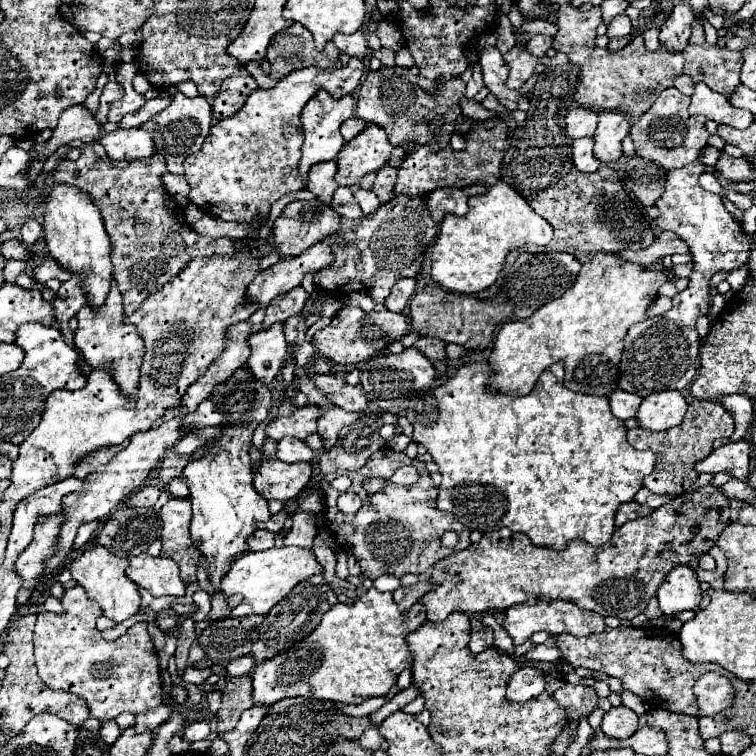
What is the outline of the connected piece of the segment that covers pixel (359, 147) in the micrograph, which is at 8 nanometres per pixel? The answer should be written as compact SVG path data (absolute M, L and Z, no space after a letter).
M366 127L336 155L338 185L356 185L366 173L378 171L390 157L392 143L380 127Z

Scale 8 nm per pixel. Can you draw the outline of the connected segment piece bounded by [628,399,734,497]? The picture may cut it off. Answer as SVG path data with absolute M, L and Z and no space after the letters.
M694 399L680 425L666 431L658 431L658 433L644 431L640 427L628 429L628 443L634 449L650 449L656 453L654 471L644 479L644 487L656 493L670 493L676 497L684 493L696 481L698 473L694 471L694 463L706 459L716 439L728 439L732 433L734 433L734 419L720 403Z

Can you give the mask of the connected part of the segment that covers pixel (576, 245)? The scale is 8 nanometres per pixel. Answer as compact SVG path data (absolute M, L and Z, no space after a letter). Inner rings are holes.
M602 165L594 173L580 173L572 169L568 175L564 175L564 179L560 179L558 185L536 195L532 207L554 227L552 241L538 249L572 253L580 263L588 263L598 251L638 251L650 247L654 241L654 233L644 209L622 189L616 171L608 165Z

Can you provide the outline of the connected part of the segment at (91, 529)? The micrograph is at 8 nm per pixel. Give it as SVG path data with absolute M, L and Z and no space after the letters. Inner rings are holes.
M90 521L90 523L80 525L78 535L76 535L76 541L74 541L74 549L80 549L84 543L88 543L90 537L96 533L98 527L100 527L100 521Z

